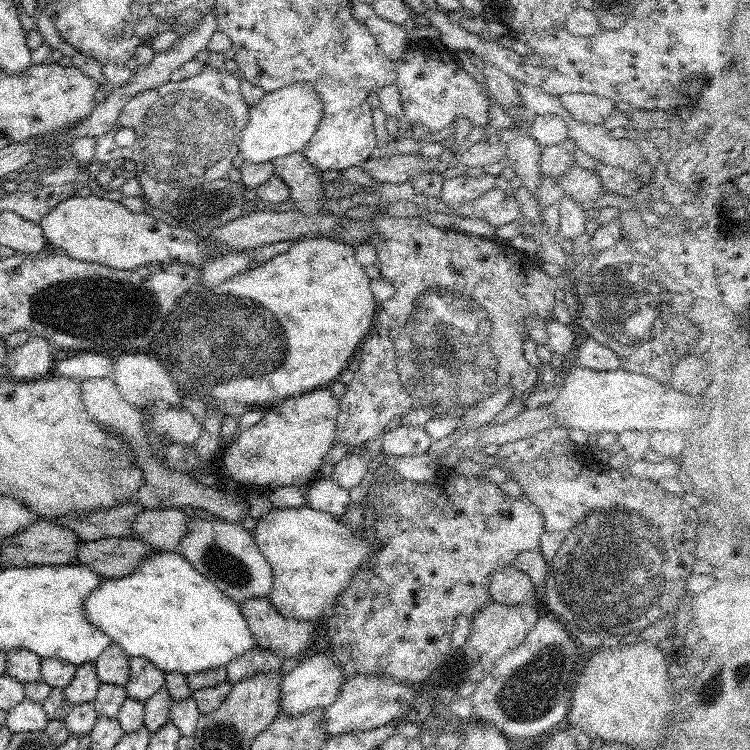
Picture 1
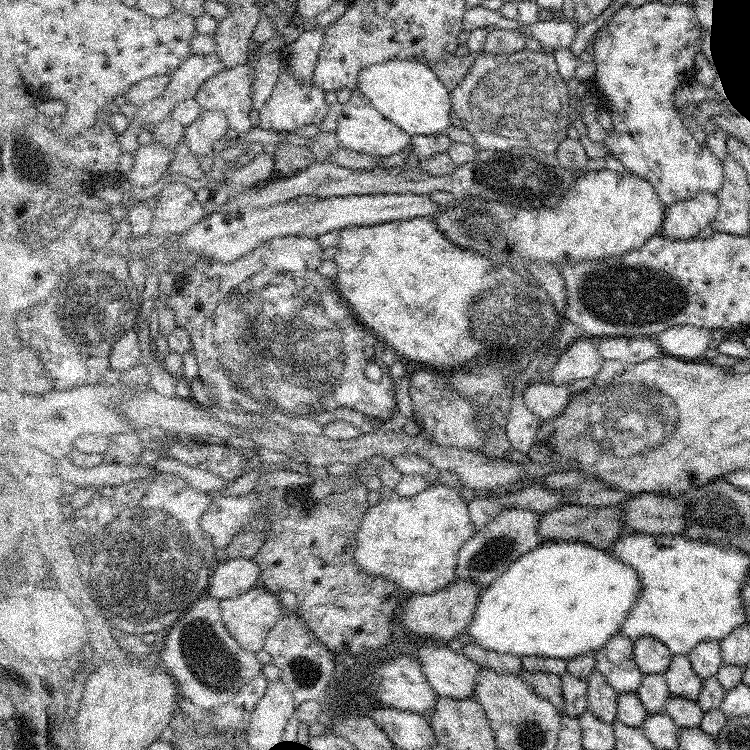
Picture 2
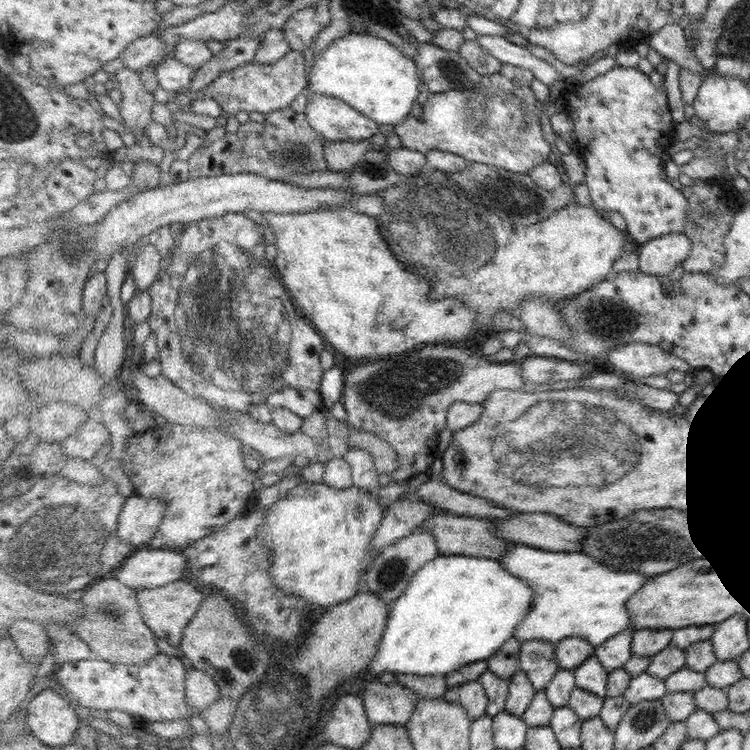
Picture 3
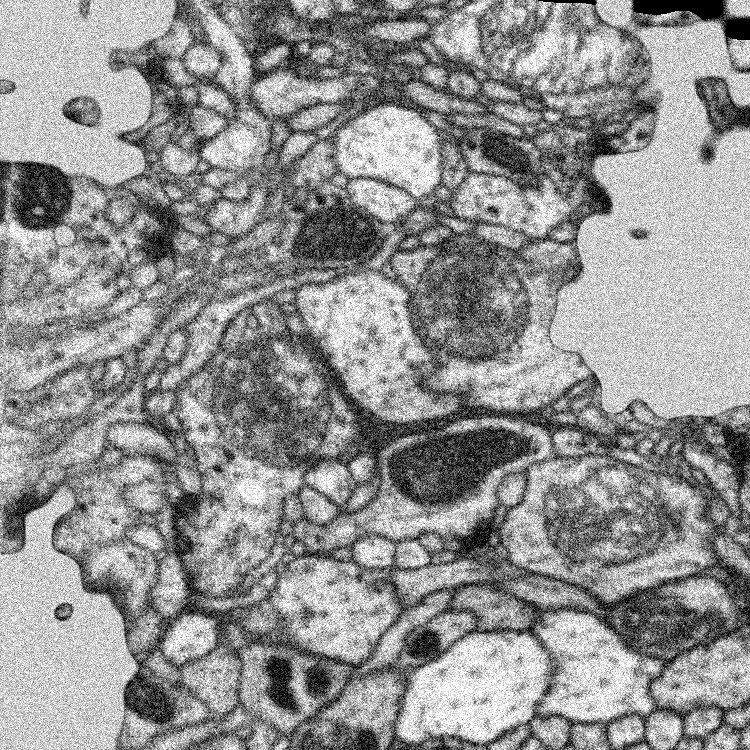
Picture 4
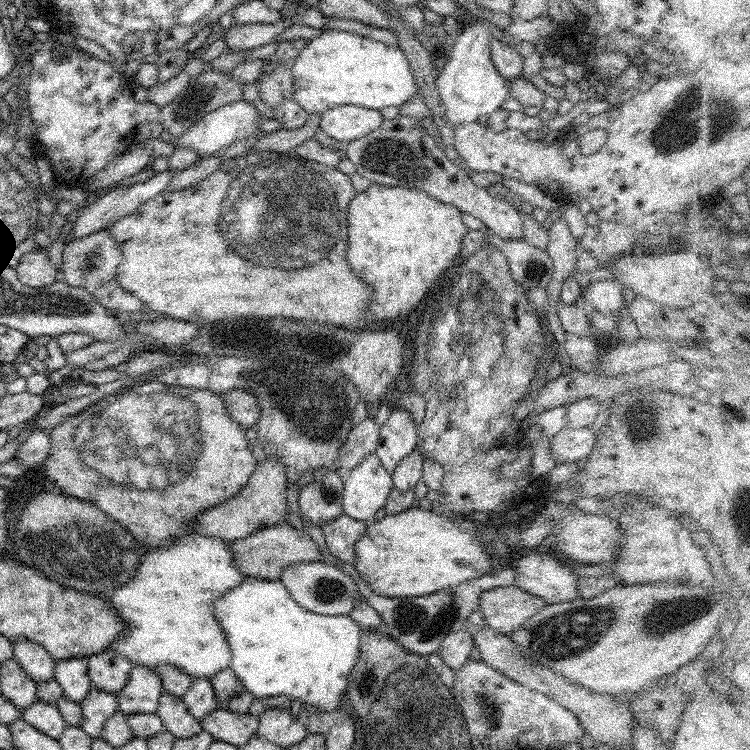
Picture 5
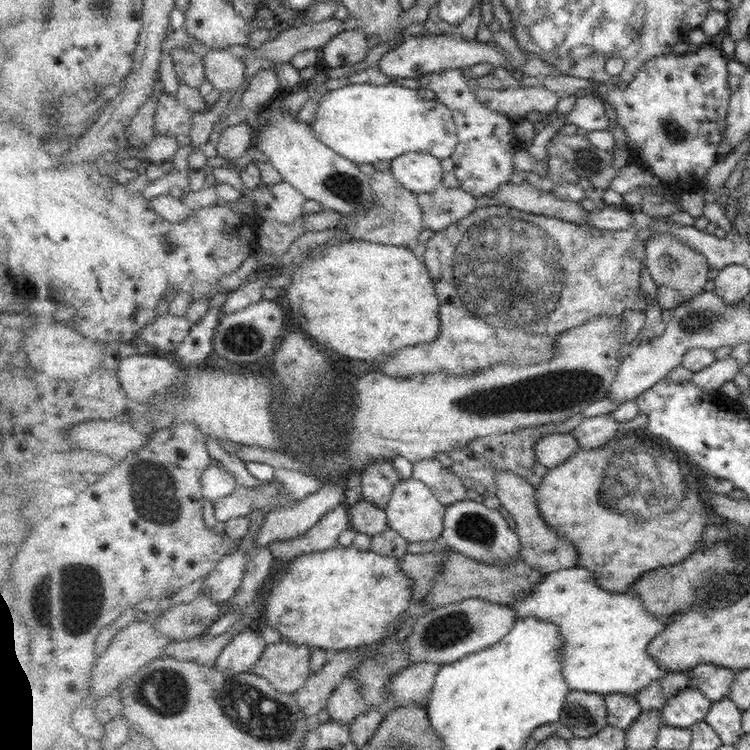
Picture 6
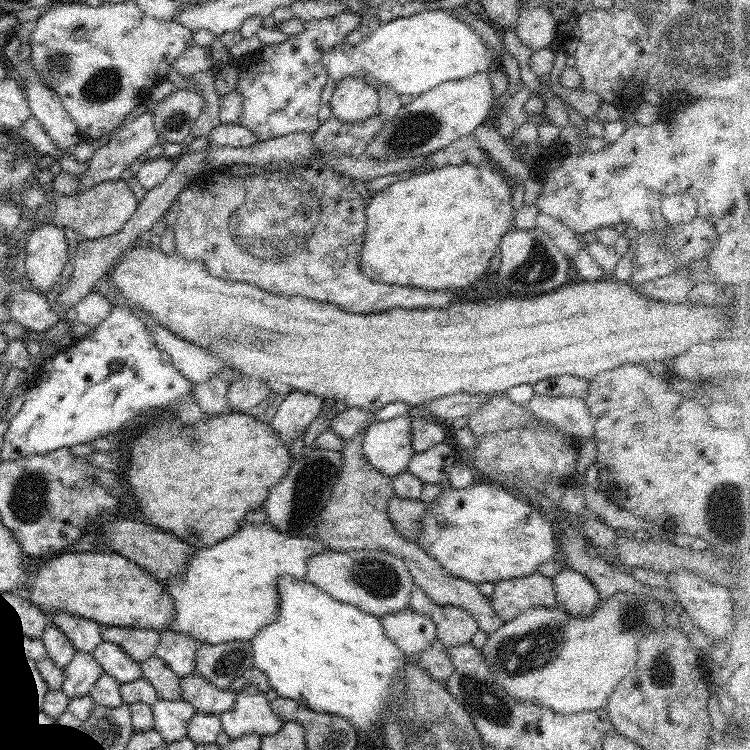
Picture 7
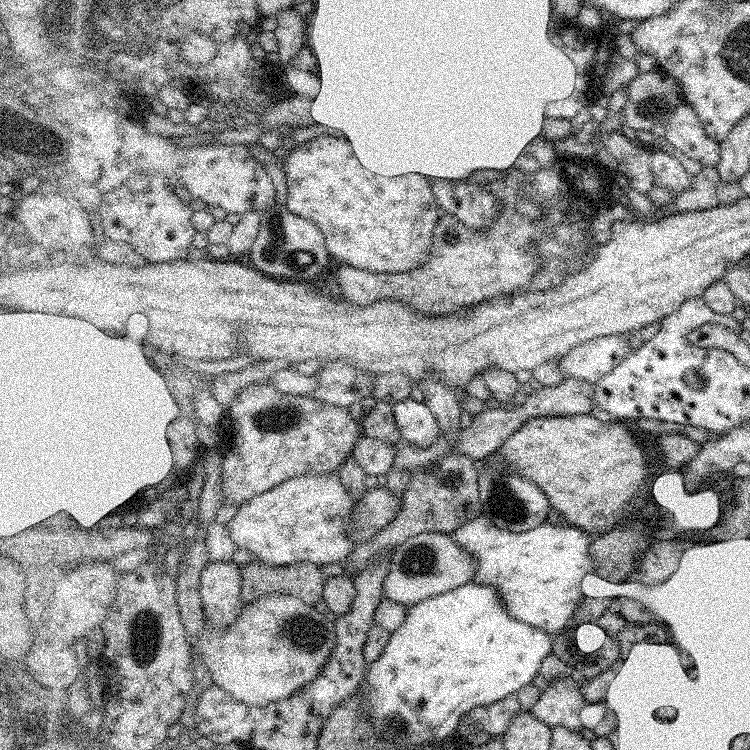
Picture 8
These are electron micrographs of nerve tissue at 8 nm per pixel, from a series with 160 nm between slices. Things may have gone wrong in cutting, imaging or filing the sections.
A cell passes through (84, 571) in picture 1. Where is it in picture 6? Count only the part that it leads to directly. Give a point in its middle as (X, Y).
(607, 635)

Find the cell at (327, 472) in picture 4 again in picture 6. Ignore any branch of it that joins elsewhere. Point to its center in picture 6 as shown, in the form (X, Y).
(378, 480)

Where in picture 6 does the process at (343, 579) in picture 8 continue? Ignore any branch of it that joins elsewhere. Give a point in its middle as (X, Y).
(346, 704)

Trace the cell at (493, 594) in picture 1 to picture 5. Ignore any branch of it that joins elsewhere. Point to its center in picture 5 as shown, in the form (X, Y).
(539, 577)

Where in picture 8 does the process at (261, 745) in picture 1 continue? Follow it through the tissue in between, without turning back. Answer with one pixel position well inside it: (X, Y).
(530, 741)

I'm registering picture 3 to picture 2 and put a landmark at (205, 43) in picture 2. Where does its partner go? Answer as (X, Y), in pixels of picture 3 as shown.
(178, 13)

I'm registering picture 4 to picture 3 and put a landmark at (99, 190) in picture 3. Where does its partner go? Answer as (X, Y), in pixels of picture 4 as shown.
(124, 278)

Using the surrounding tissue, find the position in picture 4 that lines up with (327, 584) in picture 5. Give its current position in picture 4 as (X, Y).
(408, 638)

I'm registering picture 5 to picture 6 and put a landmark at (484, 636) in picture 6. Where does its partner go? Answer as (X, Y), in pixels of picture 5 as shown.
(317, 602)

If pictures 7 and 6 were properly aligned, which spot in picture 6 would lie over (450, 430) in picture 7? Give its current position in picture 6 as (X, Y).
(346, 495)

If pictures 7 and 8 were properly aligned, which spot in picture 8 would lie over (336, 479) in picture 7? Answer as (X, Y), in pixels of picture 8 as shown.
(471, 464)

